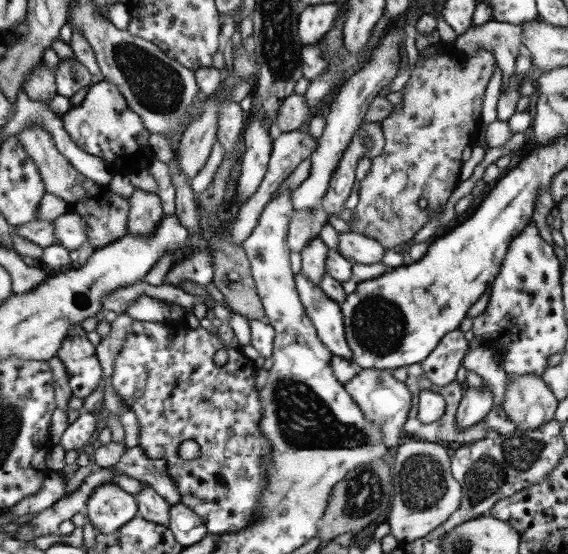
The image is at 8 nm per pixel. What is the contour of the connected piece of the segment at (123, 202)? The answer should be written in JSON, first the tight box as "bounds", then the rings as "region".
{"bounds":[16,124,130,251],"region":[[[32,124],[32,126],[24,128],[24,131],[16,137],[20,139],[20,143],[34,159],[34,163],[42,174],[47,193],[53,193],[64,199],[68,203],[70,211],[79,213],[86,220],[90,244],[94,251],[106,248],[128,235],[130,229],[129,198],[114,193],[114,190],[110,189],[107,184],[99,184],[78,172],[72,163],[62,155],[63,153],[57,148],[54,138],[50,132],[44,130],[42,124]]]}

